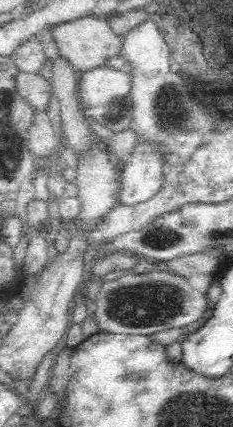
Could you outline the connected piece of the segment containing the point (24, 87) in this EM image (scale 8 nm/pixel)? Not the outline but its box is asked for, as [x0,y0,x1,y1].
[16,72,54,114]

